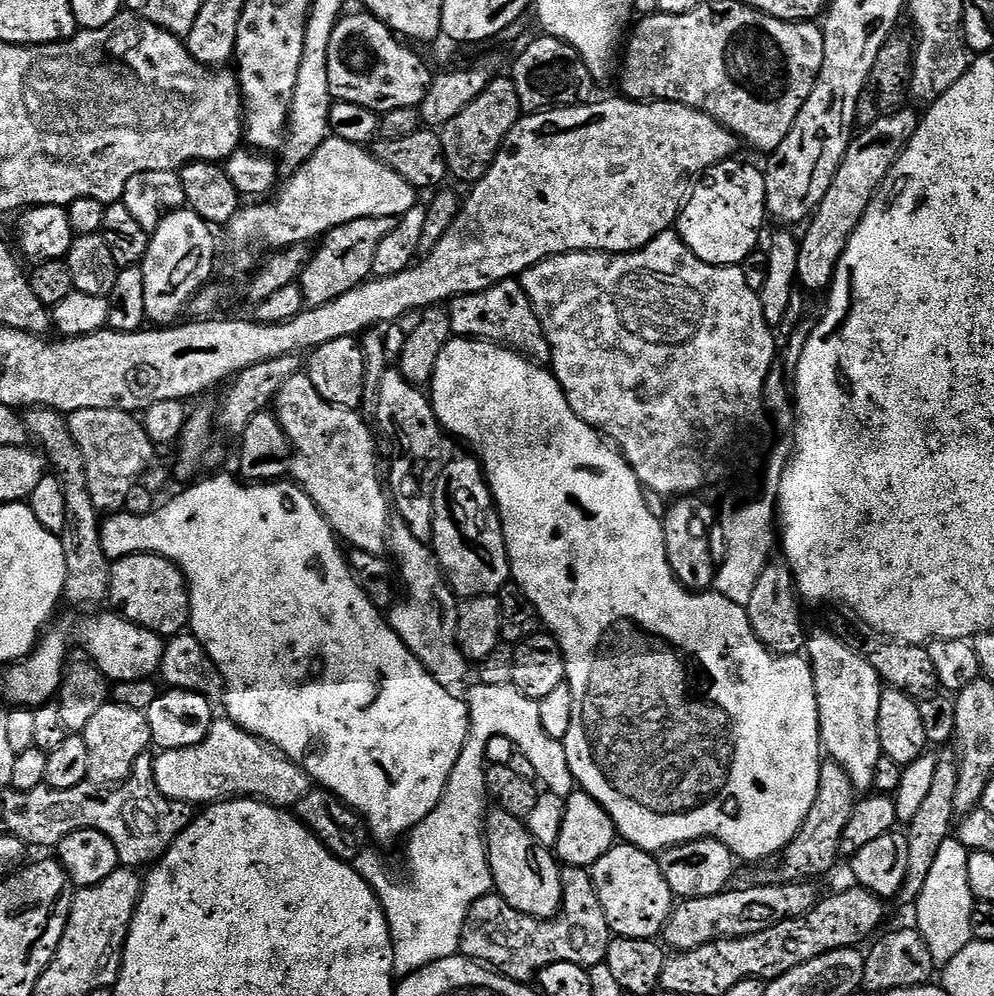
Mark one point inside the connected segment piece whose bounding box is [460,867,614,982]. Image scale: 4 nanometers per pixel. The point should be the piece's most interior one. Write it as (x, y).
(518, 946)

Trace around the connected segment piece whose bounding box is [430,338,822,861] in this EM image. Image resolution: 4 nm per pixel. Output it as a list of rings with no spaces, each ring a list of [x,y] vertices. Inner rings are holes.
[[[453,338],[444,347],[442,354],[438,354],[438,366],[434,370],[430,385],[430,399],[432,401],[432,409],[438,418],[441,429],[449,437],[457,436],[458,439],[465,440],[473,448],[469,449],[478,457],[486,473],[488,487],[492,490],[492,498],[496,502],[498,519],[504,526],[506,550],[508,551],[510,566],[512,567],[512,580],[526,594],[526,598],[530,598],[530,602],[534,602],[543,627],[559,640],[560,649],[564,652],[564,660],[568,664],[567,683],[572,686],[584,684],[584,692],[588,695],[588,704],[592,707],[593,714],[596,715],[592,720],[592,748],[596,751],[596,760],[600,763],[601,770],[608,775],[608,780],[612,783],[613,790],[620,795],[614,797],[610,802],[607,801],[606,804],[608,811],[612,814],[612,819],[616,822],[619,835],[627,843],[638,846],[642,850],[653,854],[663,853],[665,850],[673,848],[675,844],[685,844],[691,840],[706,840],[709,838],[720,840],[732,851],[732,855],[741,861],[764,860],[767,856],[774,855],[775,852],[776,855],[783,853],[788,843],[799,834],[800,827],[808,820],[808,815],[814,806],[816,795],[818,794],[818,786],[820,785],[819,776],[822,767],[822,760],[820,760],[820,756],[822,757],[820,715],[818,714],[818,698],[816,697],[816,687],[814,686],[814,674],[812,673],[811,663],[803,655],[778,656],[769,652],[766,645],[756,637],[754,630],[750,626],[747,607],[736,605],[730,598],[720,595],[715,590],[690,592],[676,580],[676,575],[673,574],[672,567],[668,561],[666,542],[664,541],[664,526],[661,517],[659,515],[655,516],[652,513],[652,508],[648,505],[647,498],[644,497],[646,495],[646,489],[640,483],[640,479],[637,478],[636,471],[634,471],[632,465],[624,459],[623,455],[601,433],[597,432],[595,428],[590,427],[582,418],[578,418],[578,414],[574,414],[574,410],[570,406],[570,402],[566,398],[562,386],[557,382],[555,376],[552,375],[547,367],[537,364],[536,361],[530,360],[526,356],[521,356],[520,353],[512,351],[511,348],[503,344],[497,344],[493,341],[479,338]]]

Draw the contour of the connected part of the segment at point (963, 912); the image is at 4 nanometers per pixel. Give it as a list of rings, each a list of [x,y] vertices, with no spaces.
[[[951,836],[946,842],[942,842],[934,865],[930,868],[930,874],[927,875],[922,894],[914,905],[917,931],[922,933],[930,948],[935,965],[948,964],[951,958],[972,943],[975,905],[976,899],[970,890],[969,882],[969,849],[957,837]]]

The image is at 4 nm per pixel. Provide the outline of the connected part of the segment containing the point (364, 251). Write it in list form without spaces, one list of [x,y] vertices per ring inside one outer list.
[[[394,216],[358,218],[354,222],[346,222],[324,233],[315,245],[308,265],[302,270],[298,281],[305,305],[308,308],[326,306],[326,302],[334,302],[334,298],[342,298],[342,294],[365,283],[372,276],[374,253],[378,251],[382,238],[386,238],[386,234],[394,230],[396,221],[397,217]]]

